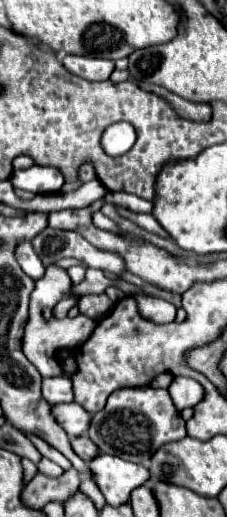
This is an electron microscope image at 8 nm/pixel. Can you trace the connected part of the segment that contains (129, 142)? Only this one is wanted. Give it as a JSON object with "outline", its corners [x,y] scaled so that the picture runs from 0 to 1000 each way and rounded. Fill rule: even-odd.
{"outline":[[[533,234],[485,242],[445,265],[445,280],[458,292],[520,304],[564,294],[599,273],[599,253],[573,238]]]}

